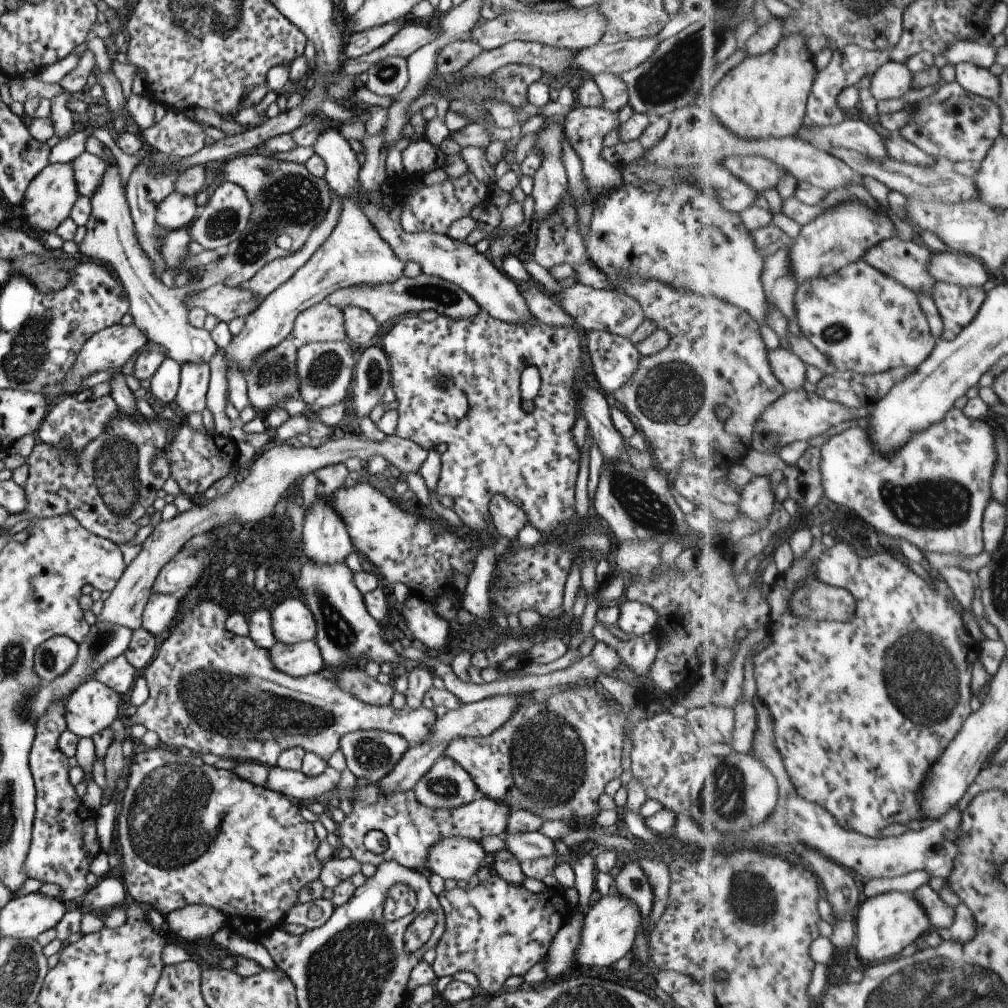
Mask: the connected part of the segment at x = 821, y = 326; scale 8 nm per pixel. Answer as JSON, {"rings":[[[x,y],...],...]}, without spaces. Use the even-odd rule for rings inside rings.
{"rings":[[[865,259],[840,270],[832,277],[800,284],[797,291],[797,314],[805,336],[830,358],[839,371],[874,375],[904,366],[918,369],[931,358],[939,344],[918,294]]]}

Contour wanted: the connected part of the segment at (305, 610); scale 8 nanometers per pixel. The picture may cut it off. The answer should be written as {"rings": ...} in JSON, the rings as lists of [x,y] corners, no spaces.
{"rings":[[[287,598],[271,612],[272,634],[282,644],[294,644],[315,638],[317,624],[306,603]]]}

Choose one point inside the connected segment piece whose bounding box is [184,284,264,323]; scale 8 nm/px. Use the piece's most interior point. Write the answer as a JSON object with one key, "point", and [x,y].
{"point":[226,303]}

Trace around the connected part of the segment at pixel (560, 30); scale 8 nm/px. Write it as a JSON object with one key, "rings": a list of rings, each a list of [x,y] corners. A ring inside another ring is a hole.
{"rings":[[[596,5],[588,8],[568,8],[552,13],[504,11],[494,20],[487,20],[469,33],[469,40],[483,50],[499,48],[513,41],[541,43],[558,49],[580,51],[601,41],[606,27],[605,19],[599,14]]]}

